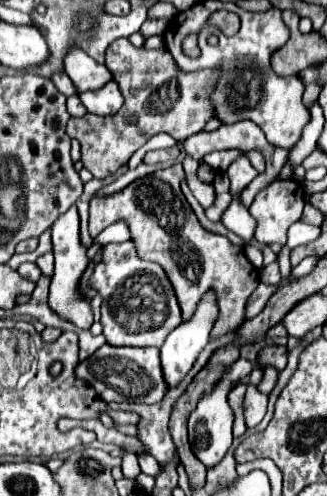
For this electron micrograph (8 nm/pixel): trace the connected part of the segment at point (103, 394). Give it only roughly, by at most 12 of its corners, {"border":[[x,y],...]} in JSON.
{"border":[[101,346],[75,374],[105,402],[167,394],[159,348]]}

